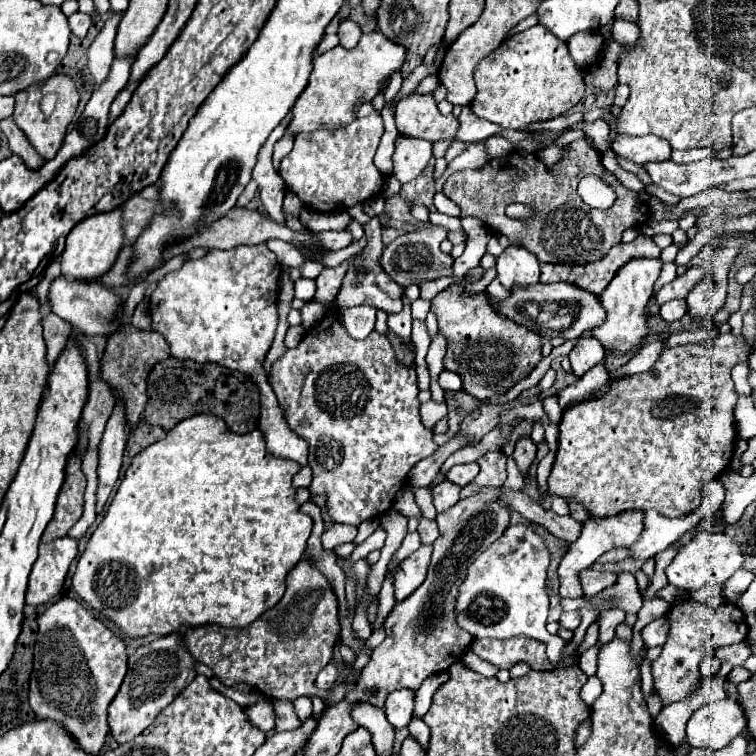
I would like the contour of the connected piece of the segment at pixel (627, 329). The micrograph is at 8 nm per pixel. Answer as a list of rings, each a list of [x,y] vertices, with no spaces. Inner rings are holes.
[[[639,257],[637,261],[629,261],[629,265],[623,265],[617,271],[617,277],[607,285],[605,293],[601,293],[601,305],[607,311],[607,321],[593,329],[593,337],[597,337],[605,349],[611,349],[613,353],[627,353],[635,345],[639,345],[645,335],[647,335],[647,325],[645,325],[645,307],[649,299],[653,297],[653,285],[659,279],[663,261],[657,259],[643,259]]]

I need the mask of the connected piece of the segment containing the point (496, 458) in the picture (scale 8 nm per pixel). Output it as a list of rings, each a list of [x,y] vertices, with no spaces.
[[[499,451],[499,453],[485,453],[485,455],[477,461],[477,463],[481,465],[481,473],[477,475],[477,479],[475,479],[471,485],[463,487],[461,497],[473,495],[473,493],[475,493],[479,487],[483,487],[483,485],[489,485],[489,487],[499,487],[499,485],[503,485],[505,479],[507,479],[505,461],[507,461],[507,457],[505,457],[501,451]]]

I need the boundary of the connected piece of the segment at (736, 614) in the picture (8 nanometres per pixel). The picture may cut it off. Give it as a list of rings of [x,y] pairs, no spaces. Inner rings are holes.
[[[683,597],[671,605],[667,619],[669,619],[669,635],[659,659],[653,663],[653,681],[657,693],[663,699],[663,705],[681,701],[687,697],[689,691],[695,689],[701,677],[699,663],[705,657],[713,655],[717,647],[741,643],[743,639],[747,639],[749,633],[741,609],[735,607],[731,601],[723,601],[717,609],[709,609],[691,597]]]

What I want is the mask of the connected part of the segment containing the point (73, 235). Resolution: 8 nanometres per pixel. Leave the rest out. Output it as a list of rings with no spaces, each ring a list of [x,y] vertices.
[[[113,209],[109,213],[97,213],[77,223],[67,237],[67,245],[61,255],[61,273],[67,279],[99,281],[113,267],[113,261],[117,261],[119,257],[119,251],[123,245],[123,233],[121,233],[119,221],[121,221],[121,213]]]

